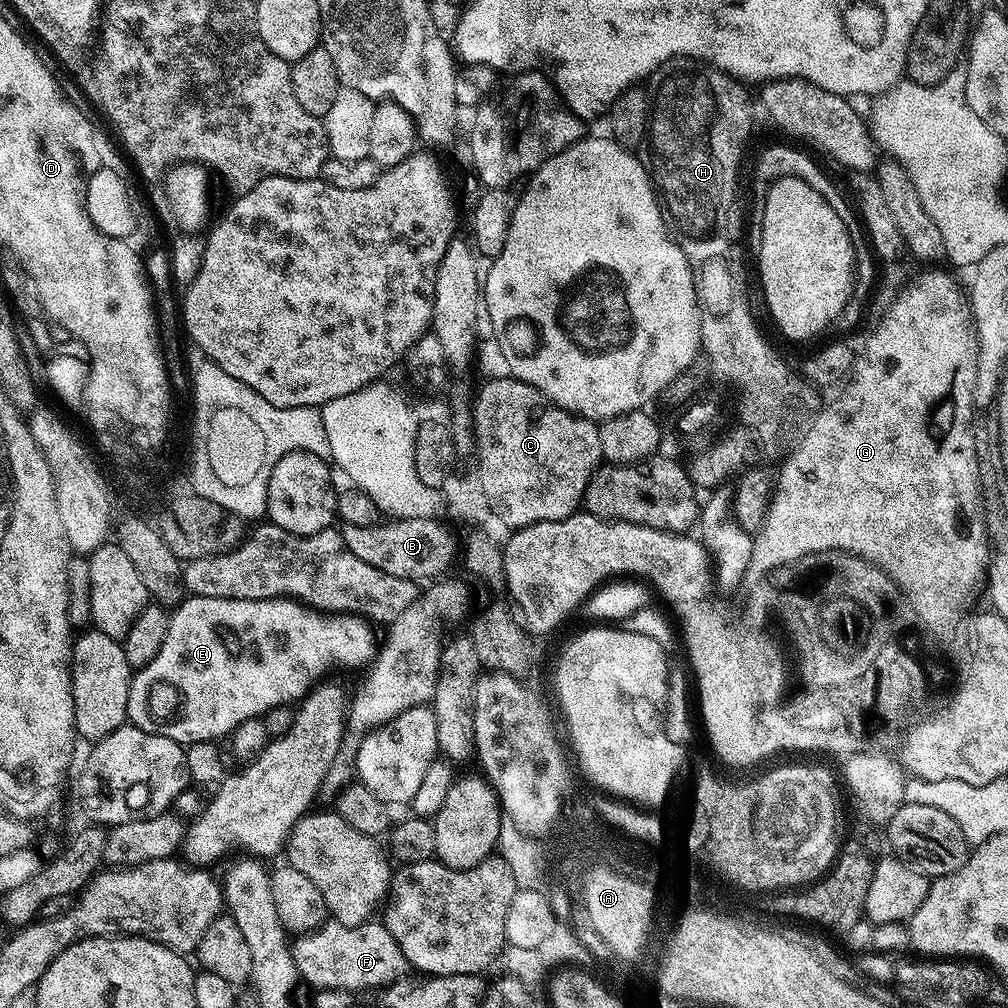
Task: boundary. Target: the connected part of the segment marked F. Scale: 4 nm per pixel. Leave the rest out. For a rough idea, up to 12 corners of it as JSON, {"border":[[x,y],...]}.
{"border":[[329,919],[290,949],[313,989],[383,989],[410,965],[382,922]]}

